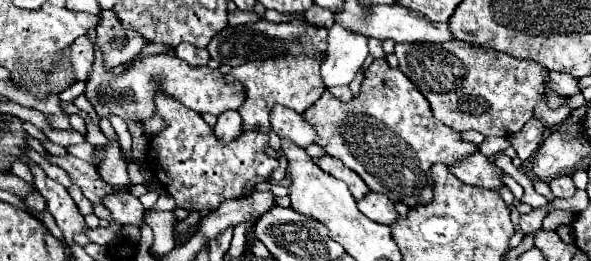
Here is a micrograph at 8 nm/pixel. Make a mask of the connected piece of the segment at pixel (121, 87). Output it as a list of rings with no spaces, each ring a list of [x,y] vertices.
[[[96,48],[96,62],[88,74],[86,80],[86,98],[88,102],[96,108],[98,116],[110,116],[110,114],[118,114],[126,120],[128,128],[132,134],[142,132],[140,122],[148,120],[154,116],[154,94],[156,90],[162,88],[168,96],[180,100],[184,106],[200,112],[200,114],[214,114],[220,116],[226,110],[238,110],[240,104],[244,102],[244,86],[240,82],[228,84],[224,82],[224,76],[220,74],[220,70],[212,70],[208,66],[200,66],[200,68],[190,68],[188,64],[184,64],[184,60],[172,56],[172,54],[154,54],[148,56],[140,62],[136,62],[126,74],[114,76],[110,70],[104,70],[102,64],[102,54]]]

